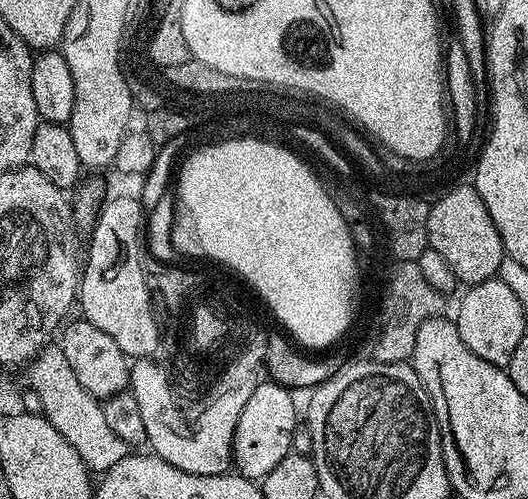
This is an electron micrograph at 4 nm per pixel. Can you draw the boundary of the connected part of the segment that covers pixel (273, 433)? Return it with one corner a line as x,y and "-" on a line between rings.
272,380
258,381
251,392
251,400
239,416
239,424
233,437
233,461
236,473
244,478
260,480
290,454
293,448
293,433
299,428
297,406
288,389

